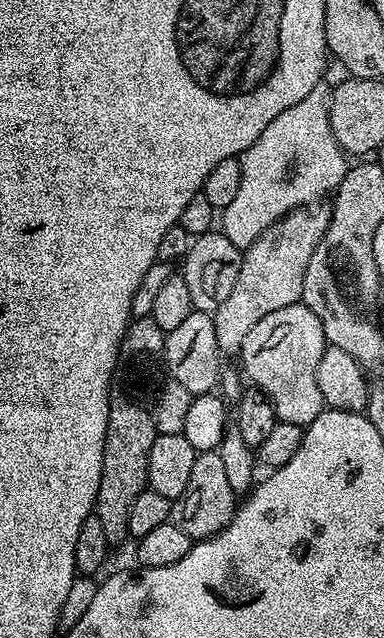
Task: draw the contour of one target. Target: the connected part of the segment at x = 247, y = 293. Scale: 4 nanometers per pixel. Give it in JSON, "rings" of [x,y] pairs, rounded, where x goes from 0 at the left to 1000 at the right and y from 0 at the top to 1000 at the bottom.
{"rings":[[[797,326],[755,331],[641,387],[630,400],[625,433],[615,439],[604,464],[594,464],[594,470],[583,470],[583,476],[573,476],[573,483],[552,492],[568,545],[581,556],[617,556],[646,520],[656,520],[656,514],[690,492],[784,475],[792,426],[844,365],[841,350],[828,350],[807,332]]]}

